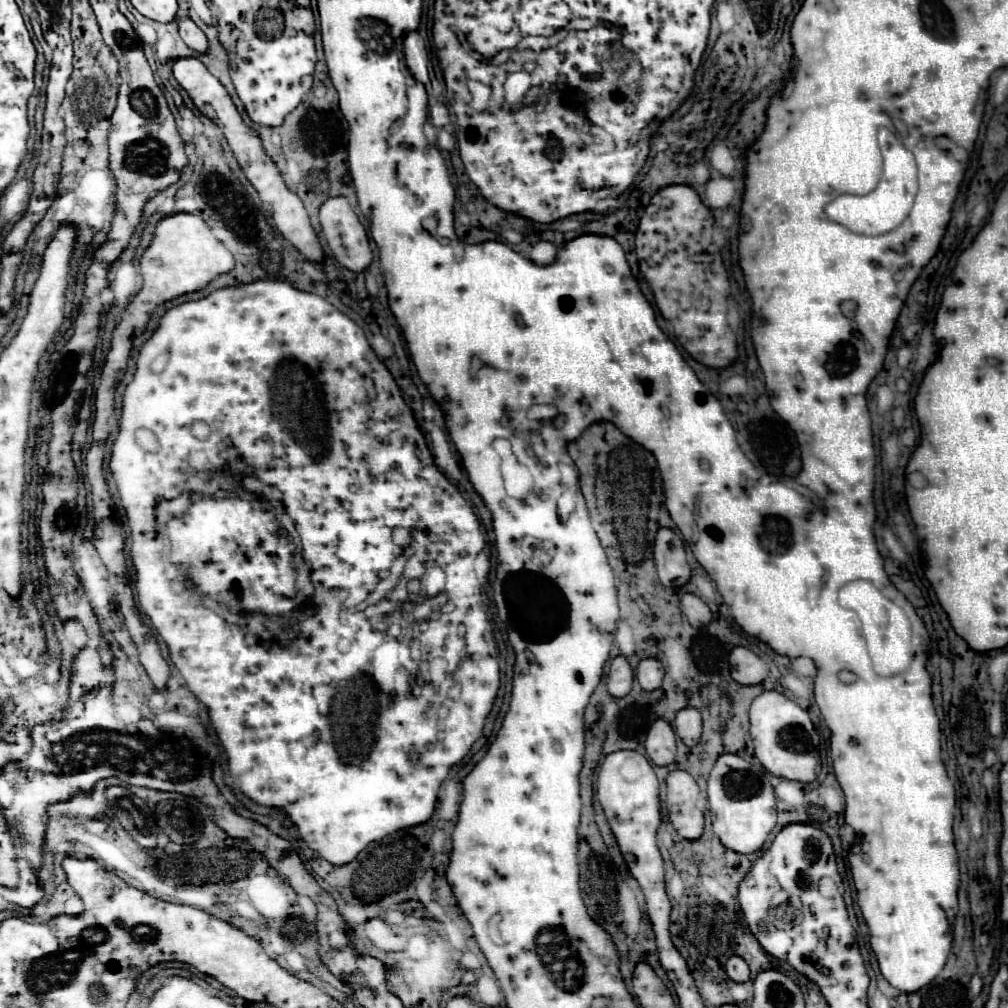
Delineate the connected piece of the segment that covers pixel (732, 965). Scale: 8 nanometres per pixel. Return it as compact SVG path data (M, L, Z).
M730 956L728 958L728 962L726 962L726 974L734 982L746 982L746 980L750 980L750 968L748 968L748 964L740 956Z

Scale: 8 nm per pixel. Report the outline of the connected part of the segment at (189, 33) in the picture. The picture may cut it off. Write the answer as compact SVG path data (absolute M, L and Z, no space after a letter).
M182 18L178 22L178 30L180 30L180 36L182 36L182 40L186 42L188 48L192 48L192 50L196 50L200 54L208 52L208 38L206 38L206 34L190 18Z

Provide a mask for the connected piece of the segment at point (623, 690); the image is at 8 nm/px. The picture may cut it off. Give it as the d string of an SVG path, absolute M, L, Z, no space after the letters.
M616 656L612 660L610 672L608 672L608 692L616 698L622 698L630 692L632 680L634 680L634 672L632 672L628 660L624 656Z

